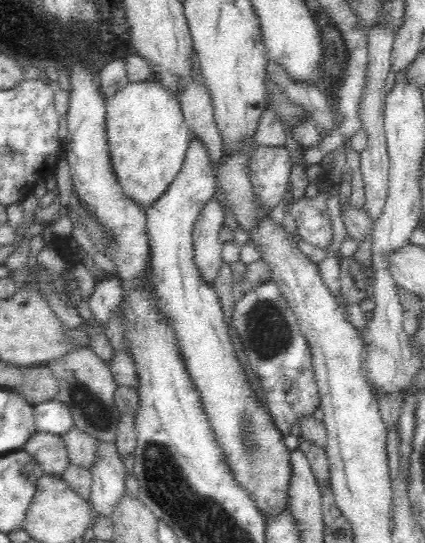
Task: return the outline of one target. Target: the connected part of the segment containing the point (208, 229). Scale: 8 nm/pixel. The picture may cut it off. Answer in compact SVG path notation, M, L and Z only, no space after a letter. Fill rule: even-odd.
M211 197L203 206L197 222L195 223L193 236L194 262L200 276L209 284L217 279L217 273L223 265L221 227L225 225L225 214L220 201Z

